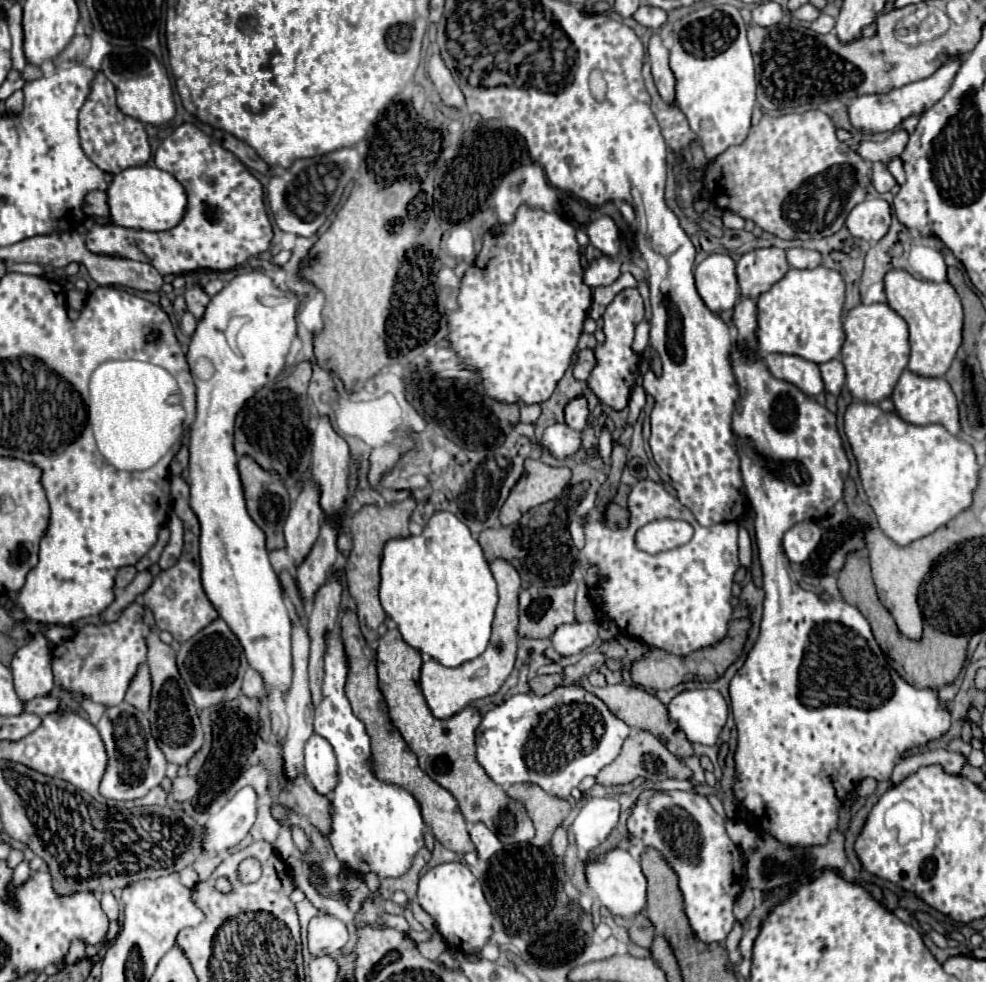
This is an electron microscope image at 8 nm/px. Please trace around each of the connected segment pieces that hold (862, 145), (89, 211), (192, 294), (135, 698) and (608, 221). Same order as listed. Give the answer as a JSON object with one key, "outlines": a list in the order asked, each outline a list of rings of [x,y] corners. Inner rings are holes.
{"outlines":[[[[900,128],[900,130],[894,130],[892,136],[890,136],[886,142],[882,142],[882,144],[870,142],[870,140],[860,140],[860,142],[854,146],[854,150],[856,150],[864,160],[884,162],[884,164],[886,164],[888,160],[892,160],[892,158],[896,158],[896,156],[902,154],[906,142],[908,142],[908,132]]],[[[98,190],[86,194],[86,202],[82,204],[82,212],[86,216],[108,216],[106,194],[104,192],[98,192]]],[[[196,286],[196,288],[186,290],[184,298],[186,298],[186,304],[188,304],[188,312],[192,312],[192,314],[200,320],[200,318],[202,318],[202,314],[204,314],[206,304],[210,302],[210,296],[208,296],[208,294],[204,294],[204,290],[202,290],[200,286]]],[[[146,664],[138,666],[138,674],[134,674],[134,682],[130,682],[124,700],[138,710],[148,710],[148,704],[150,704],[150,674],[148,674]]],[[[602,216],[594,222],[588,224],[586,228],[590,236],[590,244],[604,252],[604,256],[616,256],[620,250],[620,240],[618,240],[618,228],[610,216]]]]}

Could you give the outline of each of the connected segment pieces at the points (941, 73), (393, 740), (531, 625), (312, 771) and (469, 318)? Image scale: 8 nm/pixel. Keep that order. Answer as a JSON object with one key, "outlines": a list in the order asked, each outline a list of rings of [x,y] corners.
{"outlines":[[[[954,56],[948,58],[930,78],[894,88],[888,94],[872,94],[872,96],[856,96],[850,106],[848,106],[848,114],[850,114],[850,122],[856,130],[862,130],[864,134],[868,132],[886,132],[886,130],[894,130],[904,118],[908,118],[910,114],[920,114],[924,110],[928,110],[932,104],[936,104],[946,90],[952,86],[952,80],[962,64],[964,56]]],[[[346,610],[342,614],[342,618],[340,618],[340,628],[342,628],[342,642],[344,642],[346,658],[348,658],[346,698],[350,698],[350,706],[354,710],[354,716],[364,722],[366,732],[370,734],[370,748],[374,750],[374,754],[370,754],[370,766],[374,766],[374,774],[378,774],[378,778],[382,778],[382,782],[402,786],[404,790],[410,790],[410,794],[414,794],[414,798],[418,798],[418,804],[422,806],[422,818],[424,818],[426,826],[432,830],[434,838],[444,848],[448,848],[452,852],[458,852],[458,854],[472,852],[474,844],[472,844],[472,840],[468,836],[466,820],[462,818],[462,814],[458,810],[456,798],[448,790],[444,790],[440,784],[430,780],[430,776],[424,774],[418,768],[416,754],[406,746],[404,738],[392,726],[392,722],[388,718],[386,702],[382,698],[382,692],[378,690],[376,652],[366,644],[364,636],[362,636],[358,620],[356,620],[356,612]]],[[[568,582],[564,586],[542,586],[542,588],[530,586],[522,590],[518,596],[518,636],[550,638],[560,624],[576,622],[574,596],[576,596],[576,582]]],[[[314,734],[306,742],[304,756],[306,756],[306,764],[304,764],[306,778],[310,780],[314,790],[318,790],[318,794],[328,796],[338,784],[338,766],[336,766],[334,750],[330,750],[330,744],[322,736]]],[[[520,206],[518,214],[514,216],[514,222],[510,224],[502,224],[494,230],[488,230],[484,234],[484,244],[480,254],[476,256],[474,264],[464,272],[464,276],[460,278],[460,290],[458,290],[458,308],[456,310],[448,310],[446,312],[446,326],[448,326],[448,334],[446,340],[450,342],[450,350],[454,350],[458,354],[458,358],[464,362],[464,366],[472,372],[480,374],[480,382],[474,384],[474,390],[480,392],[482,396],[488,396],[496,402],[506,402],[506,404],[514,404],[514,402],[522,402],[522,404],[540,404],[544,400],[548,400],[552,396],[552,392],[556,390],[556,384],[560,382],[560,378],[564,376],[564,372],[568,370],[568,366],[572,364],[572,354],[576,350],[578,338],[582,334],[582,326],[586,320],[586,310],[592,304],[592,290],[582,282],[582,262],[580,262],[580,246],[576,242],[576,228],[566,222],[560,214],[556,212],[544,212],[544,210],[534,210],[530,206]]]]}

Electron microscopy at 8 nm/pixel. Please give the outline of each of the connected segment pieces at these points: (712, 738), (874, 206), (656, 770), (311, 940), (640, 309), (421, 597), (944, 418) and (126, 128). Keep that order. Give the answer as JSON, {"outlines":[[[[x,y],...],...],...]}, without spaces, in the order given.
{"outlines":[[[[702,688],[702,690],[684,690],[680,694],[676,694],[670,704],[668,704],[668,716],[684,730],[686,738],[690,742],[698,742],[698,744],[706,744],[706,746],[714,746],[718,742],[718,736],[726,724],[726,716],[728,716],[728,704],[722,698],[722,694],[718,690],[712,688]]],[[[866,198],[846,218],[852,236],[866,242],[878,242],[890,226],[890,204],[882,198]]],[[[638,730],[634,734],[630,734],[618,754],[618,758],[614,758],[614,762],[610,762],[606,768],[602,768],[596,776],[596,784],[602,784],[602,786],[612,786],[612,784],[630,784],[634,778],[638,776],[644,776],[648,780],[658,780],[658,778],[678,778],[678,780],[686,780],[686,778],[692,778],[692,772],[690,768],[680,760],[676,758],[674,754],[670,754],[666,750],[666,746],[656,738],[652,736],[650,732],[644,732],[644,730]]],[[[318,914],[308,926],[308,950],[312,956],[332,956],[348,942],[348,930],[336,916]]],[[[626,288],[622,290],[606,308],[602,320],[604,320],[604,334],[606,342],[598,344],[596,352],[596,368],[592,370],[588,384],[594,390],[594,394],[600,398],[602,404],[612,406],[614,410],[622,410],[628,406],[630,390],[634,386],[634,378],[638,372],[638,354],[632,352],[632,338],[634,338],[634,328],[638,322],[644,318],[644,302],[638,292],[638,288]]],[[[436,512],[430,516],[422,534],[408,538],[392,538],[384,546],[384,558],[380,564],[380,602],[390,620],[396,622],[402,638],[420,654],[428,654],[442,666],[460,666],[480,656],[490,640],[490,628],[494,610],[498,604],[496,580],[490,566],[484,560],[478,540],[470,534],[450,512]]],[[[904,370],[894,388],[892,402],[896,406],[898,416],[902,416],[910,424],[942,424],[950,434],[960,432],[958,402],[950,384],[944,378],[924,378],[910,370]]],[[[98,70],[90,94],[78,114],[80,144],[86,156],[104,172],[118,174],[130,166],[142,166],[150,160],[150,144],[142,122],[122,114],[116,106],[116,90],[112,82]]]]}

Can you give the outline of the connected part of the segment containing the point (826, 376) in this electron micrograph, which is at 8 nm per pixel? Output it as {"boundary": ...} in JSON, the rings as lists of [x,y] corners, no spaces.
{"boundary":[[[832,360],[832,362],[824,362],[818,366],[820,368],[820,374],[822,374],[822,380],[824,380],[824,388],[826,392],[838,396],[842,386],[844,386],[844,380],[846,380],[846,372],[844,372],[844,366],[840,360]]]}

